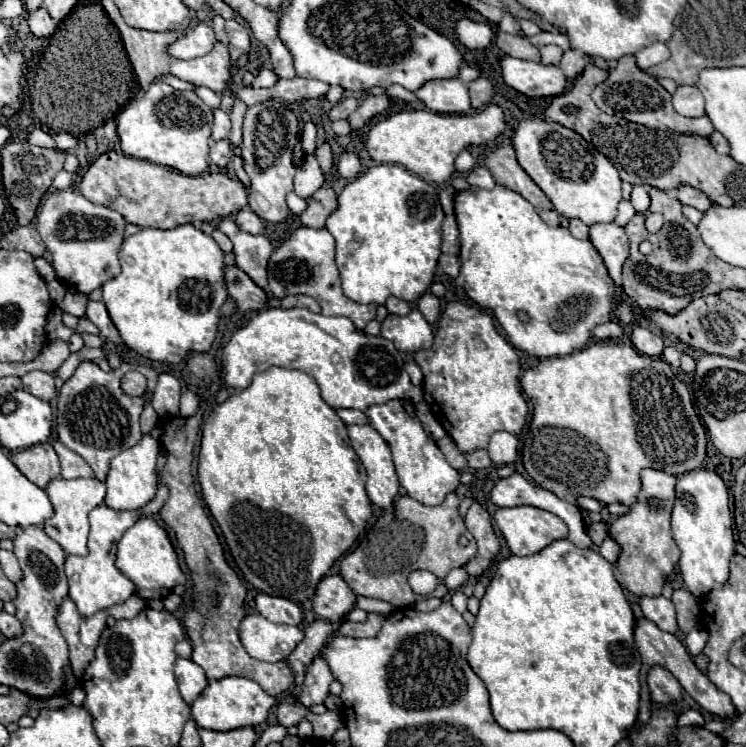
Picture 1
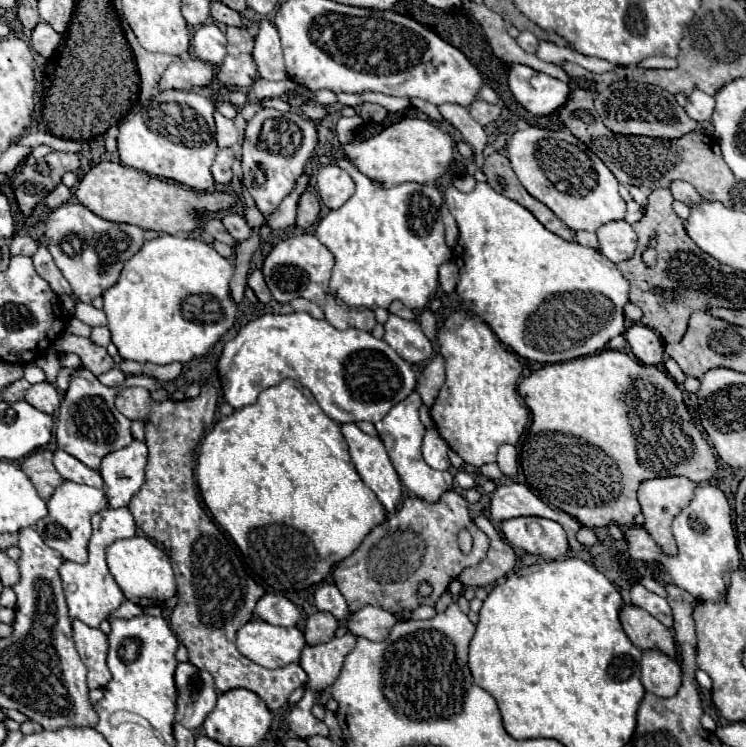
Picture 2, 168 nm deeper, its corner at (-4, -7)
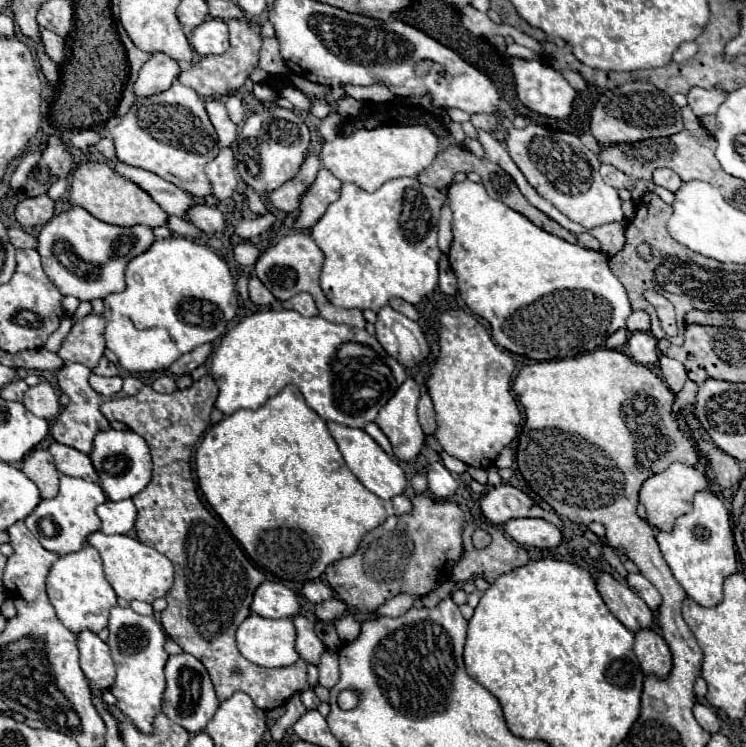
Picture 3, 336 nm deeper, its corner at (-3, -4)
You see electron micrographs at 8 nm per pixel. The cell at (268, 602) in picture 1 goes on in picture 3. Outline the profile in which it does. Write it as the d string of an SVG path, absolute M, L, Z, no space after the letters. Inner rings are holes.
M265 580L255 590L251 610L263 618L293 618L299 612L299 600L287 586Z

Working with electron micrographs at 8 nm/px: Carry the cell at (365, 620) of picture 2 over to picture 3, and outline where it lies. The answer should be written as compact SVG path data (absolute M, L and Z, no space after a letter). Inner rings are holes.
M345 614L343 618L339 618L337 622L335 622L335 628L337 628L337 634L339 634L339 638L341 638L341 644L349 644L349 642L353 642L359 634L361 634L361 624L363 622L359 622L357 618L355 618L355 614Z

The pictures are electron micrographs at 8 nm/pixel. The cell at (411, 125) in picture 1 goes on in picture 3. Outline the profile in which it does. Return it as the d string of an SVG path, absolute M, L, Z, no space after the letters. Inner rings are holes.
M413 124L413 126L381 126L381 128L375 128L375 130L357 130L351 136L339 136L333 142L325 142L323 148L321 148L321 162L341 182L353 182L367 192L375 192L387 180L395 180L395 178L403 178L403 176L411 176L411 174L421 174L435 160L437 152L439 152L439 140L427 126L419 126L419 124Z

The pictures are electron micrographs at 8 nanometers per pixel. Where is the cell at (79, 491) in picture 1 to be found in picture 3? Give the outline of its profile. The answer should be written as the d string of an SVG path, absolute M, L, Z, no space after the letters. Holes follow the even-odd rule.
M61 476L61 486L59 486L59 494L51 500L41 500L39 506L33 510L31 516L25 518L27 528L33 532L33 536L51 552L57 552L59 556L71 554L71 552L79 552L83 548L83 544L87 542L87 536L97 532L101 528L101 520L95 514L95 508L99 504L103 504L107 500L103 488L95 482L85 482L81 478L71 478L71 476ZM49 518L55 526L55 534L53 536L45 536L41 530L41 520Z

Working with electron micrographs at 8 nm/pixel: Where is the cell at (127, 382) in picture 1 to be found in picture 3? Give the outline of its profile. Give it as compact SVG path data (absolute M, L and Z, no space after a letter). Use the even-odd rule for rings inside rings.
M207 374L201 380L193 382L191 388L175 390L171 394L157 394L153 388L143 386L135 396L115 398L115 400L105 402L101 406L101 410L103 410L105 416L113 414L115 420L127 424L129 428L135 428L135 432L141 438L145 438L145 442L149 444L149 450L151 450L151 456L153 456L153 478L145 486L145 490L141 490L131 500L133 500L133 504L135 504L135 508L139 512L137 522L135 522L137 538L143 544L149 544L151 548L165 554L175 566L175 584L167 592L167 608L161 612L163 630L185 652L193 654L197 660L203 662L203 666L207 668L207 672L209 672L209 676L211 676L211 680L215 684L215 692L217 692L219 700L227 700L233 692L241 690L241 692L249 694L251 700L261 710L271 710L271 708L283 706L287 702L287 698L295 690L301 690L301 688L307 686L307 662L297 660L293 666L287 666L287 668L263 668L263 666L257 666L257 664L249 662L247 658L243 658L243 654L237 650L235 630L249 616L249 612L251 612L249 606L253 602L253 592L257 590L257 586L261 582L265 582L265 576L249 562L243 548L231 536L231 532L223 524L223 520L213 516L201 504L201 500L199 500L199 496L195 492L195 482L191 478L191 466L189 466L191 450L197 444L197 440L201 438L201 434L207 430L207 426L211 424L211 410L215 406L217 394L219 394L217 384Z

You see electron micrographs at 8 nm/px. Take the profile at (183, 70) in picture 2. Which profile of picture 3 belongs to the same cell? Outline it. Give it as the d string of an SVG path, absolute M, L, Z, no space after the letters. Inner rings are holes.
M155 52L141 68L139 80L135 82L135 94L137 96L151 96L165 92L181 74L181 68L177 60Z

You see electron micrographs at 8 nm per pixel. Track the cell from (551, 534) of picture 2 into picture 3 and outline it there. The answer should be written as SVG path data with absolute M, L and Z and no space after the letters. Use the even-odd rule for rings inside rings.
M513 518L503 528L505 534L511 536L521 546L557 548L563 540L559 528L543 518Z

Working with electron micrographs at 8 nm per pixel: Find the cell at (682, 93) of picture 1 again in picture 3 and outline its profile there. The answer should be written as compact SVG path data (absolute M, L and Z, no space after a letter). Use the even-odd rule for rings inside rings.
M691 88L689 94L689 106L693 110L693 114L697 118L705 116L705 114L715 114L717 108L721 106L721 102L725 100L725 92L723 90L705 90L705 88Z

